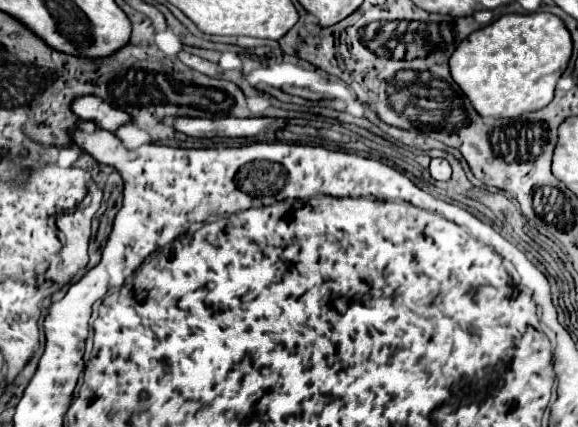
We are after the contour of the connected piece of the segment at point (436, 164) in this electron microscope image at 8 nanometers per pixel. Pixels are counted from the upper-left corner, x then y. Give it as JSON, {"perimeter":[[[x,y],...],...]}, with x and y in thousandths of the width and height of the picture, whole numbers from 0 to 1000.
{"perimeter":[[[747,370],[740,398],[751,422],[779,422],[779,384],[768,370]]]}

